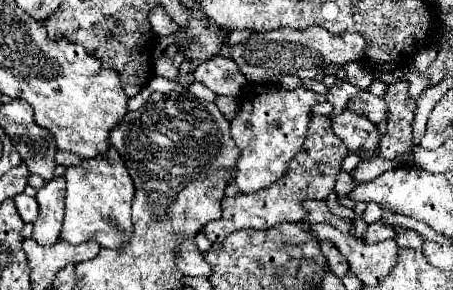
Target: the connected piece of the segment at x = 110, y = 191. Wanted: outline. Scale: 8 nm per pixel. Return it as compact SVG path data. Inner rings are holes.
M114 147L106 155L84 159L76 167L68 167L66 179L66 213L60 239L80 245L84 241L96 241L100 247L122 247L132 235L130 207L134 199L134 183ZM116 221L116 227L114 223Z

